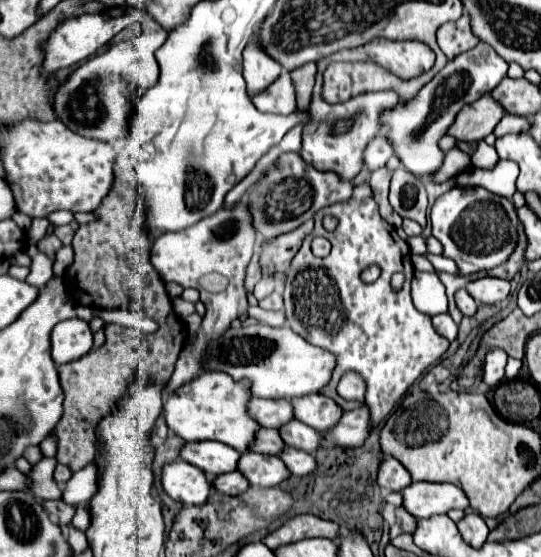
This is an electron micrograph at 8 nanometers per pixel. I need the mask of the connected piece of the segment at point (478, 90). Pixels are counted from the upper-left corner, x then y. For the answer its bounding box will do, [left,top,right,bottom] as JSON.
[379,42,507,180]

